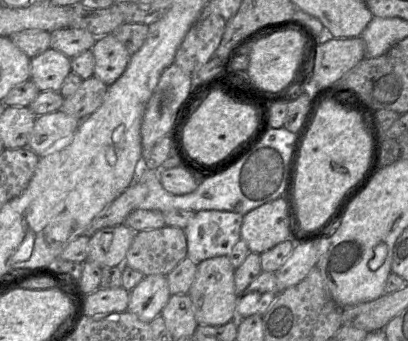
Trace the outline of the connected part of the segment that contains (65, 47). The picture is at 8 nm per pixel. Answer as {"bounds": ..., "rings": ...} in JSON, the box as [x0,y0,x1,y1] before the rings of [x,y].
{"bounds":[51,28,96,58],"rings":[[[63,28],[51,33],[51,48],[74,58],[86,50],[91,50],[96,38],[85,29]]]}

